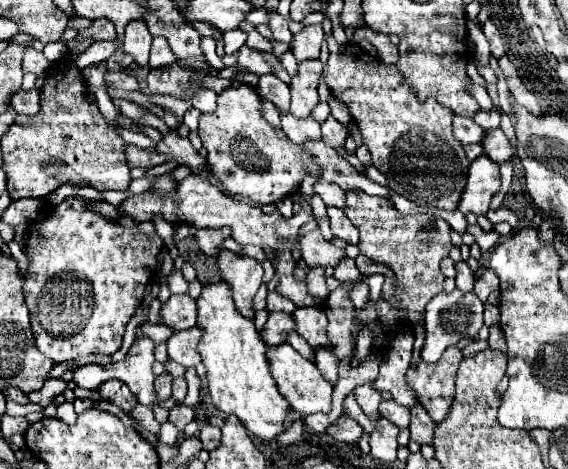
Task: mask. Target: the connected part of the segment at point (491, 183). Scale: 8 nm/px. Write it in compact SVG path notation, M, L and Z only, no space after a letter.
M485 155L477 157L469 167L467 185L459 199L457 209L465 215L467 213L485 215L489 211L489 203L491 203L493 195L499 191L499 187L501 187L499 165Z

